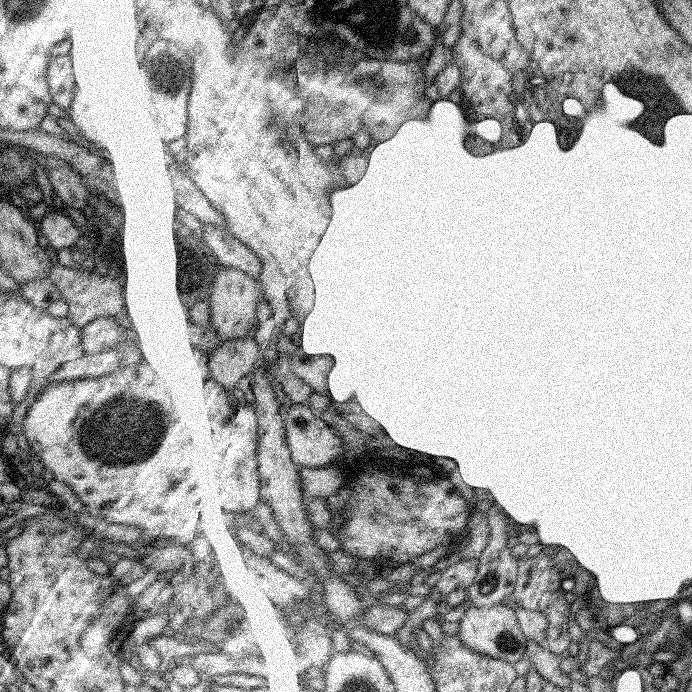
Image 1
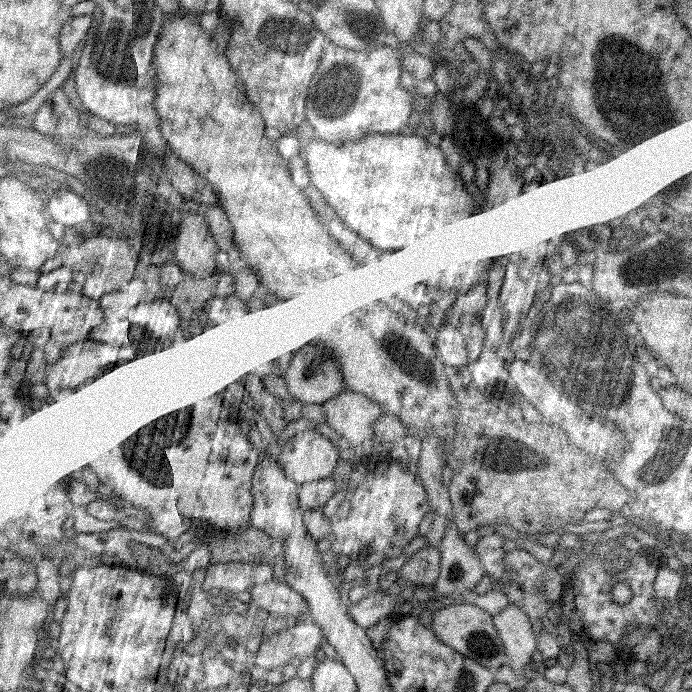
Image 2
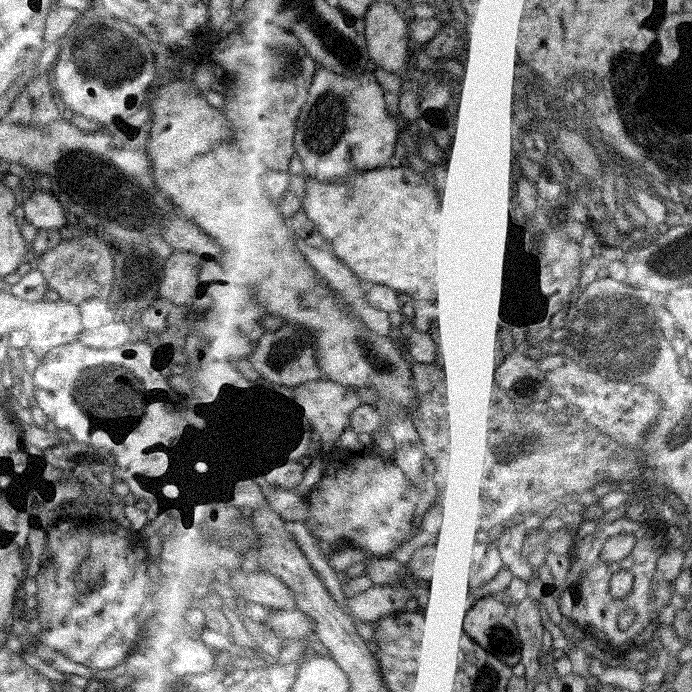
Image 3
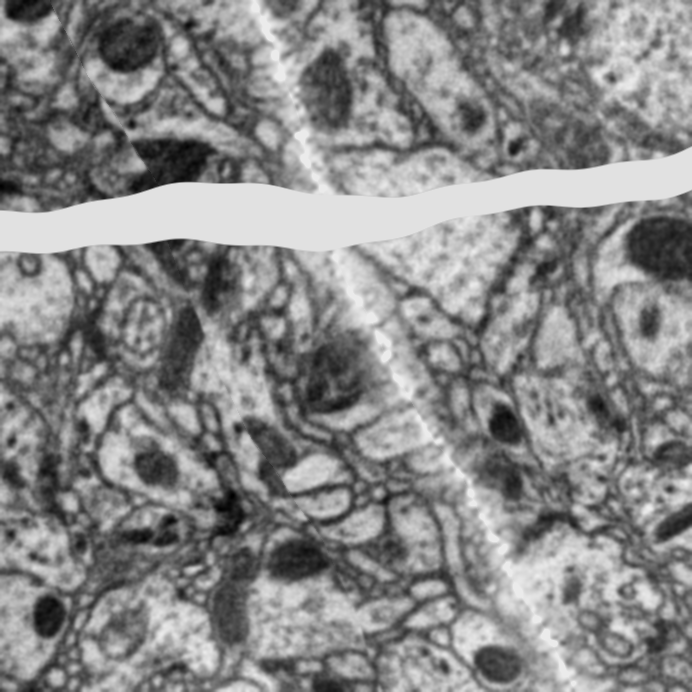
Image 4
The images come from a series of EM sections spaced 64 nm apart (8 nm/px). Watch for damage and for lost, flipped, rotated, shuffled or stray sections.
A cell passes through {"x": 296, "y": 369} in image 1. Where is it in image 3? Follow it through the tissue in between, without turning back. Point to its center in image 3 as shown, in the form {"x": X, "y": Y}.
{"x": 285, "y": 357}

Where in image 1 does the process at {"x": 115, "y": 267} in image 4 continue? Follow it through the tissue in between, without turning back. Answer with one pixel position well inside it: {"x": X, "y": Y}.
{"x": 57, "y": 227}

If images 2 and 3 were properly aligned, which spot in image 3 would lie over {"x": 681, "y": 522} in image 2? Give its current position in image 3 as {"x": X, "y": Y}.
{"x": 691, "y": 494}

